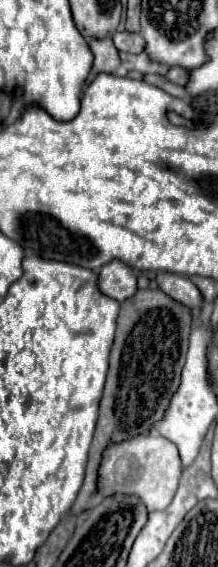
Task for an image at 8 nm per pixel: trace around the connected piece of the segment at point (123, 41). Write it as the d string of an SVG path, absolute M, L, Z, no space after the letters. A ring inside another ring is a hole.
M117 31L111 35L111 39L119 51L127 51L127 53L141 53L145 47L145 41L139 33L127 33L127 31L119 33Z

